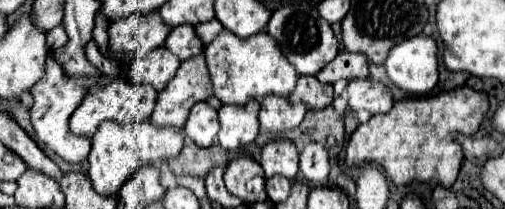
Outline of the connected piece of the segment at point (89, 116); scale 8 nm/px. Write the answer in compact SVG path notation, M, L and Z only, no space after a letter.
M119 78L113 80L111 84L107 84L107 88L99 88L99 92L91 92L91 96L85 96L81 106L73 112L71 116L71 132L75 136L85 136L85 138L93 138L99 124L105 120L115 120L119 124L133 124L135 120L145 120L151 116L153 106L155 106L155 92L151 92L151 88L131 88L131 84L127 84L127 80Z

